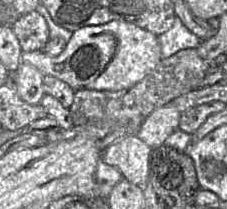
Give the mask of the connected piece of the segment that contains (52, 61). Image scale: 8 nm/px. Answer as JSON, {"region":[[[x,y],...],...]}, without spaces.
{"region":[[[123,20],[84,26],[73,31],[65,49],[57,56],[48,55],[44,49],[21,56],[21,62],[35,66],[44,77],[54,76],[69,84],[75,91],[118,91],[129,88],[153,71],[161,59],[158,36]]]}

